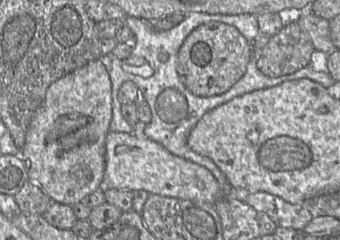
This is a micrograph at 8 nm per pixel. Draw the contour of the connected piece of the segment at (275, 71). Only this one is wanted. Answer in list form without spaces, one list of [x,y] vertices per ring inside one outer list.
[[[295,18],[289,19],[276,35],[260,34],[252,45],[258,69],[271,78],[290,75],[308,67],[315,51],[310,36]]]

